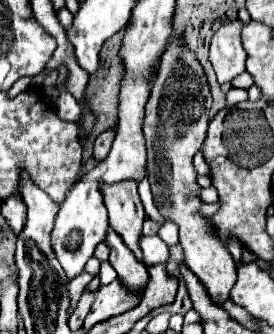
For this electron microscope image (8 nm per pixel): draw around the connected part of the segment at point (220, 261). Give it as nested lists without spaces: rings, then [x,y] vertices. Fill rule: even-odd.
[[[179,34],[161,58],[159,72],[155,76],[149,102],[145,106],[143,134],[147,140],[147,176],[155,206],[165,220],[173,220],[179,226],[179,242],[185,250],[187,268],[201,280],[209,298],[215,304],[229,300],[229,292],[237,280],[237,266],[229,250],[221,244],[213,226],[197,210],[203,202],[197,198],[201,186],[195,182],[197,172],[193,170],[193,156],[201,150],[201,144],[209,126],[211,92],[205,70],[191,50],[185,48],[185,40]]]

